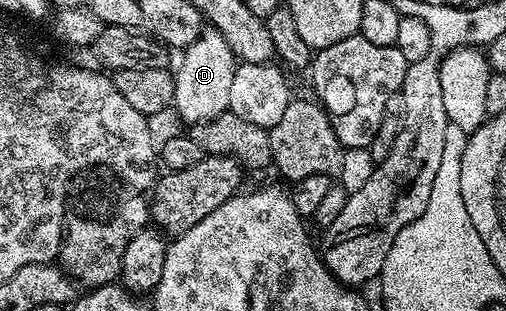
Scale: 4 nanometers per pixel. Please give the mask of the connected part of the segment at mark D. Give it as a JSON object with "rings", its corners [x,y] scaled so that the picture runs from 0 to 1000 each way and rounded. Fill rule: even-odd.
{"rings":[[[405,87],[391,125],[362,158],[358,180],[364,183],[356,209],[344,219],[348,273],[340,328],[344,360],[366,386],[366,402],[397,399],[451,357],[455,273],[462,264],[470,196],[455,148],[447,148],[439,109],[423,87]]]}

